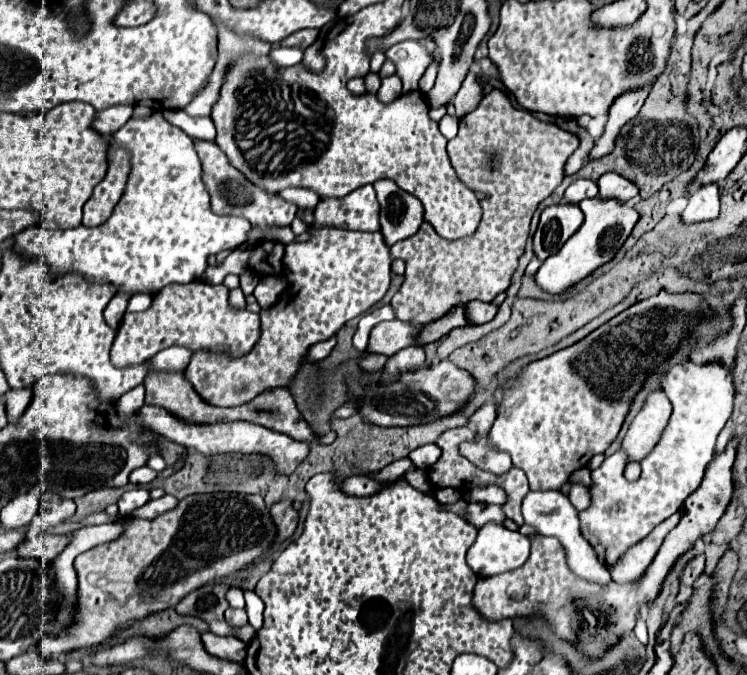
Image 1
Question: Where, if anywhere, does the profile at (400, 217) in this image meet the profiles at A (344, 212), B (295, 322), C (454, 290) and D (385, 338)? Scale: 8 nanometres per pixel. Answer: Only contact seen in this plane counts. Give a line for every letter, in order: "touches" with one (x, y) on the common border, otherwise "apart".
A: touches (378, 205)
B: touches (384, 239)
C: touches (410, 235)
D: apart

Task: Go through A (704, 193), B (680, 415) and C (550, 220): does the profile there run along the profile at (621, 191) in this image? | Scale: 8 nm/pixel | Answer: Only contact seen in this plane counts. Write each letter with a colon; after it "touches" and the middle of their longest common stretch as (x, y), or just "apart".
A: apart
B: apart
C: apart

